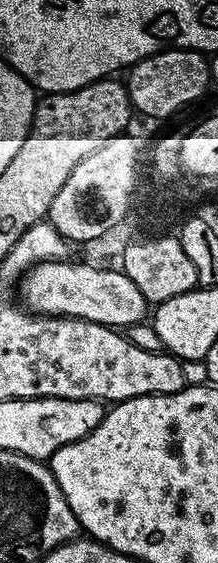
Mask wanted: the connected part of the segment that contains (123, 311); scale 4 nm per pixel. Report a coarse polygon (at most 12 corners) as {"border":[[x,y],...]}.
{"border":[[45,261],[19,284],[41,316],[114,330],[151,305],[125,271]]}

